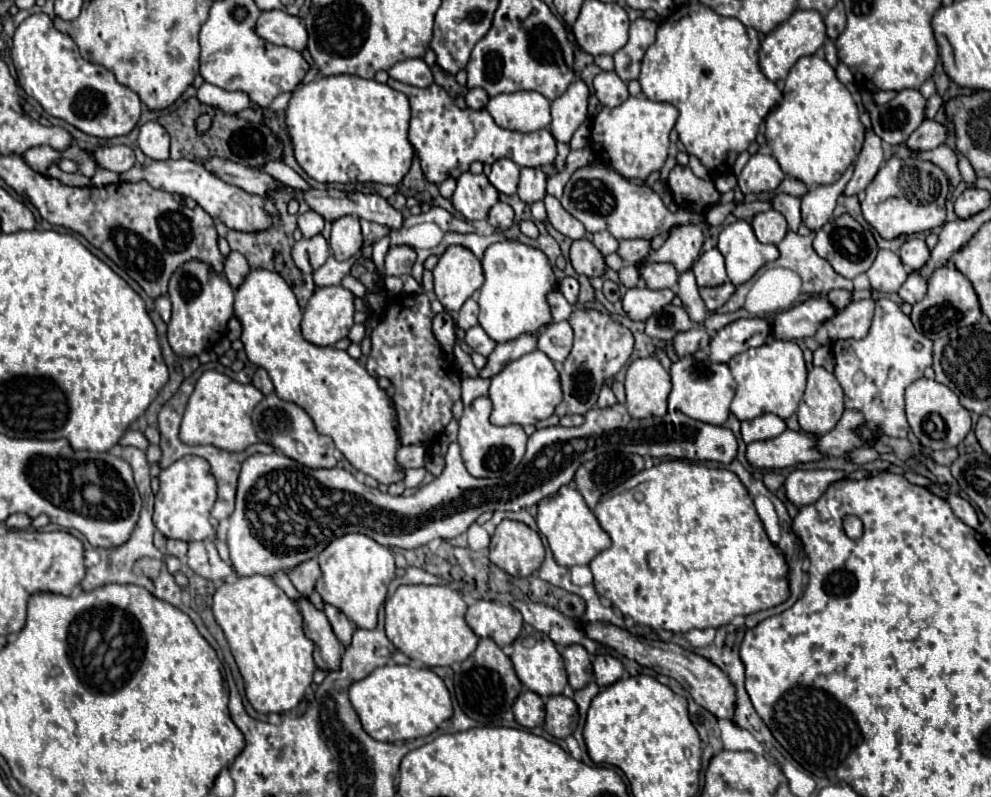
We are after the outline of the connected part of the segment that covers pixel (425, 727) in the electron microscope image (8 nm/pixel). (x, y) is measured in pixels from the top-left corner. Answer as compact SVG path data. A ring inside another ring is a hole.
M403 664L381 666L351 686L349 700L361 718L363 730L381 742L427 736L435 732L443 720L453 716L449 690L429 668L413 668Z

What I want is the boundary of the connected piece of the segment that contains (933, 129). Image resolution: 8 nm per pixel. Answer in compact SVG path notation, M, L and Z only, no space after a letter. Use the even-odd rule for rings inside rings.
M925 120L909 138L907 138L907 148L911 152L923 152L923 150L933 150L935 146L945 142L945 126L937 124L935 120Z

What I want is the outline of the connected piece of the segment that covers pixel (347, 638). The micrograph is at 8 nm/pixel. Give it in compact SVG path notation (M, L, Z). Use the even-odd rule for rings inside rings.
M325 604L325 616L329 618L329 622L333 626L333 632L339 638L339 642L343 646L347 646L347 642L351 642L351 634L355 632L355 626L347 620L347 616L341 610L337 610L331 604Z

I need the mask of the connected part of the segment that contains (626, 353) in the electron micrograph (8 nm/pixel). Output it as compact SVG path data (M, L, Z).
M577 308L571 318L571 328L575 332L573 350L563 362L561 384L563 384L563 402L557 406L557 416L567 414L587 414L597 404L597 396L605 378L611 378L621 370L621 366L629 360L633 350L633 334L627 328L615 324L607 314L597 310Z

